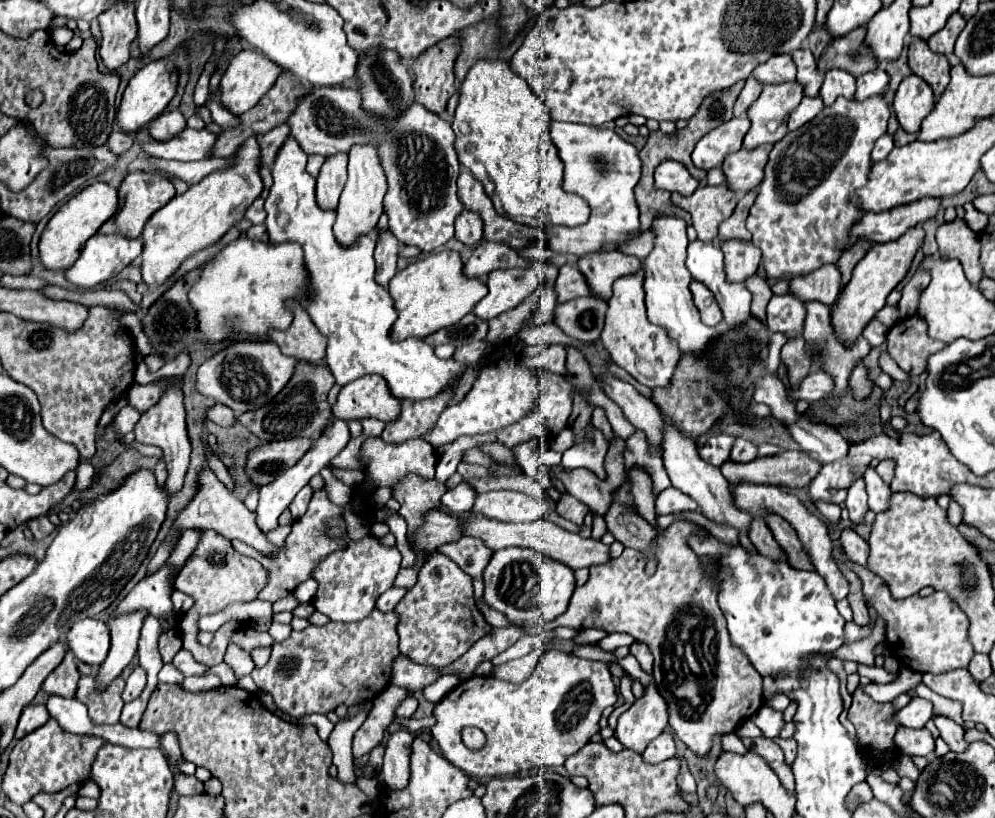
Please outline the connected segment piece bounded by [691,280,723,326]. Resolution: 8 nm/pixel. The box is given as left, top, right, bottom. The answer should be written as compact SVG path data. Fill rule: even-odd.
M693 280L691 292L693 292L693 300L695 300L695 306L699 308L703 324L717 326L723 320L723 312L719 310L719 304L715 302L715 296L711 294L711 290L705 288L705 284L699 284L697 280Z

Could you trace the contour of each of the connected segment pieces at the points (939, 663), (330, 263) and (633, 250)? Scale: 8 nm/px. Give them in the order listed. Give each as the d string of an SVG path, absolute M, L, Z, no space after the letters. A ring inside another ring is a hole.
M843 552L843 564L849 566L863 582L863 596L867 606L873 606L877 614L887 622L887 650L889 654L899 660L903 666L915 670L915 672L931 672L941 674L955 668L967 668L971 662L975 650L971 648L967 640L967 616L959 610L959 606L943 592L933 592L931 596L919 596L913 594L903 600L895 600L889 592L889 586L873 574L869 568L863 568L861 564L855 564L847 558Z
M289 136L277 152L275 170L271 170L273 186L271 186L269 196L265 200L265 212L267 212L265 228L269 234L269 244L277 246L283 242L297 242L303 248L305 268L307 268L309 286L311 286L309 288L311 300L309 300L309 296L303 298L303 306L305 306L307 314L311 316L313 324L317 326L317 330L327 338L327 366L331 368L335 382L339 386L345 386L347 382L351 382L367 372L375 372L387 380L391 392L395 392L397 398L423 400L423 398L431 398L431 396L447 390L455 382L455 378L459 374L463 374L465 366L459 366L455 360L437 358L433 354L433 348L419 338L407 338L401 342L389 340L389 328L397 320L399 312L395 310L393 298L387 292L387 288L383 288L381 284L375 282L375 262L373 262L375 242L369 236L359 236L351 246L343 246L333 236L331 224L335 222L337 210L323 210L315 202L315 178L307 172L305 166L307 166L305 150L299 146L299 142L293 136Z
M649 228L649 230L645 230L645 232L643 232L641 240L627 244L627 248L621 248L621 252L633 254L633 256L637 256L637 258L645 260L645 258L649 256L649 252L653 250L653 246L655 246L655 232L653 232L653 228Z

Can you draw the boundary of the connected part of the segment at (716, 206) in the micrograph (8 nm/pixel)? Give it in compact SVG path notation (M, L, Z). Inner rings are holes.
M701 186L691 196L671 194L675 206L687 210L693 218L697 238L711 242L725 218L731 216L737 200L727 186Z

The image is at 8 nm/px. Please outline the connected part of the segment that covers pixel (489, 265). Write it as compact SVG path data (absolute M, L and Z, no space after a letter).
M483 242L479 244L471 256L463 264L463 274L467 278L485 280L493 270L499 268L527 268L531 266L531 260L521 258L515 250L511 250L507 244L499 242Z

